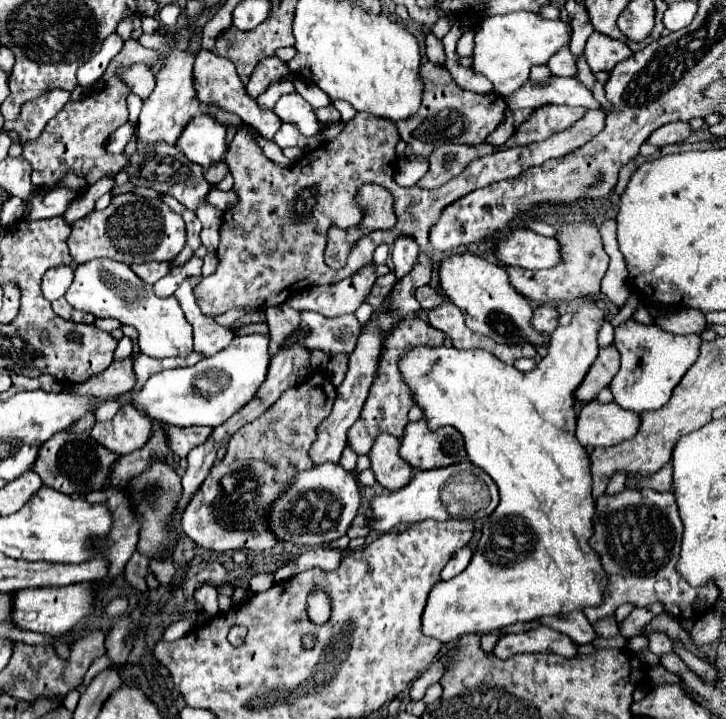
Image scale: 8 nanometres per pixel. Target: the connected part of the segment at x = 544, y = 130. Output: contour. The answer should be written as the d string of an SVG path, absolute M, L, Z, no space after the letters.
M569 105L539 107L533 111L531 119L517 129L517 133L509 139L509 143L505 143L503 149L513 147L513 145L527 145L533 141L543 141L543 139L551 137L553 133L559 133L559 131L571 127L571 123L581 119L583 113L585 113L585 109L579 107L579 117L577 117L577 107L569 107Z

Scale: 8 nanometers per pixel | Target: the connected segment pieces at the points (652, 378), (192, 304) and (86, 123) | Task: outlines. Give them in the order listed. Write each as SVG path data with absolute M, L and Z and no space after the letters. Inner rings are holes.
M629 319L615 327L615 345L619 351L627 351L627 355L631 355L631 361L621 363L621 369L613 377L609 389L617 405L641 413L649 409L659 409L669 401L673 387L681 381L681 375L685 375L685 371L699 357L699 347L695 345L701 345L701 335L699 333L677 335L661 329L655 323L643 325L637 323L635 319Z
M189 277L181 283L181 287L175 291L175 297L187 317L187 321L193 325L193 341L195 341L195 351L201 351L205 357L211 357L219 351L223 351L231 341L233 333L227 327L221 327L215 323L213 317L205 317L195 301L193 287Z
M127 39L119 55L111 59L105 71L105 89L83 97L81 101L69 101L57 117L53 117L47 123L41 137L25 145L27 161L33 167L35 187L47 187L47 189L53 189L57 185L73 187L73 179L91 179L91 183L95 183L99 177L115 175L127 165L127 159L123 159L123 155L111 155L107 151L107 139L117 127L127 123L125 99L131 93L131 89L125 81L121 81L119 69L133 67L135 63L143 63L149 69L153 69L153 65L161 63L161 57L157 51L145 49L143 45L139 45L139 41ZM71 171L73 171L73 177L71 177Z

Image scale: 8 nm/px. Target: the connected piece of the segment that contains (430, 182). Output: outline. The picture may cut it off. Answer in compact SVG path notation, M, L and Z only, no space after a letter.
M447 143L437 147L431 157L429 157L429 165L431 171L417 181L417 185L421 189L435 189L441 187L443 183L447 183L449 179L453 179L455 175L459 175L469 161L493 153L495 149L487 143L481 143L477 147L469 147L469 145L457 145L457 143Z

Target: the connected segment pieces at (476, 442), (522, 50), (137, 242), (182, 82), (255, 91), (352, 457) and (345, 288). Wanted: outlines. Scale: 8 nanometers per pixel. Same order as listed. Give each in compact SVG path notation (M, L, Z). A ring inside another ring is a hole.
M583 303L567 327L551 333L547 355L529 373L521 373L481 349L455 351L453 347L415 347L399 361L407 385L415 391L415 403L423 407L429 429L437 431L443 425L459 429L465 439L469 461L489 473L501 495L501 503L483 523L481 539L469 567L445 583L439 581L431 589L423 613L423 633L427 637L451 645L469 633L487 635L513 623L567 615L603 603L609 575L601 565L599 553L589 545L595 515L591 461L589 453L575 439L575 391L597 357L597 333L603 323L604 312L595 307L595 303Z
M513 11L507 15L493 15L485 19L475 31L475 51L473 51L473 69L485 75L499 95L511 95L521 89L529 71L535 65L547 65L547 61L561 51L571 39L571 25L563 19L545 19L539 13L531 11Z
M123 193L113 197L107 209L91 211L83 219L75 221L67 243L71 257L77 263L85 263L95 257L111 257L129 265L145 261L169 261L183 249L185 223L157 197L143 199L133 193Z
M171 49L165 57L165 63L157 75L155 91L149 95L147 101L143 101L143 109L139 115L137 125L137 137L139 141L147 145L155 145L159 141L167 145L175 145L179 135L183 133L185 125L193 119L193 115L199 111L199 101L195 101L195 89L193 89L193 57L185 49Z
M267 57L267 59L263 59L263 63L259 63L259 67L255 67L251 81L247 85L247 91L251 91L251 95L259 97L263 91L269 89L269 85L285 81L285 79L293 79L289 65L285 61L281 61L279 57Z
M345 447L343 455L341 455L341 465L345 467L345 471L355 471L355 477L359 475L357 473L357 455L349 447Z
M369 265L363 267L357 275L343 279L333 285L317 285L307 287L291 297L291 307L299 311L317 311L321 315L347 315L355 313L355 309L363 303L375 279L387 273L387 265Z

